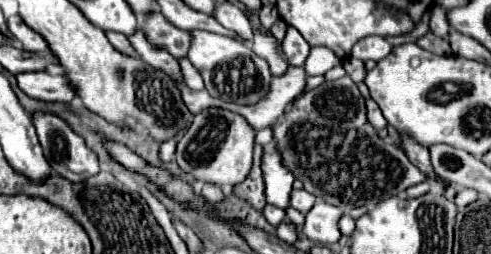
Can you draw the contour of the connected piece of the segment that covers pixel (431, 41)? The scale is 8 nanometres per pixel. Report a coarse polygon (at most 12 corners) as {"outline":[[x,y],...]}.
{"outline":[[431,32],[415,44],[435,52],[451,54],[449,42],[435,38]]}

